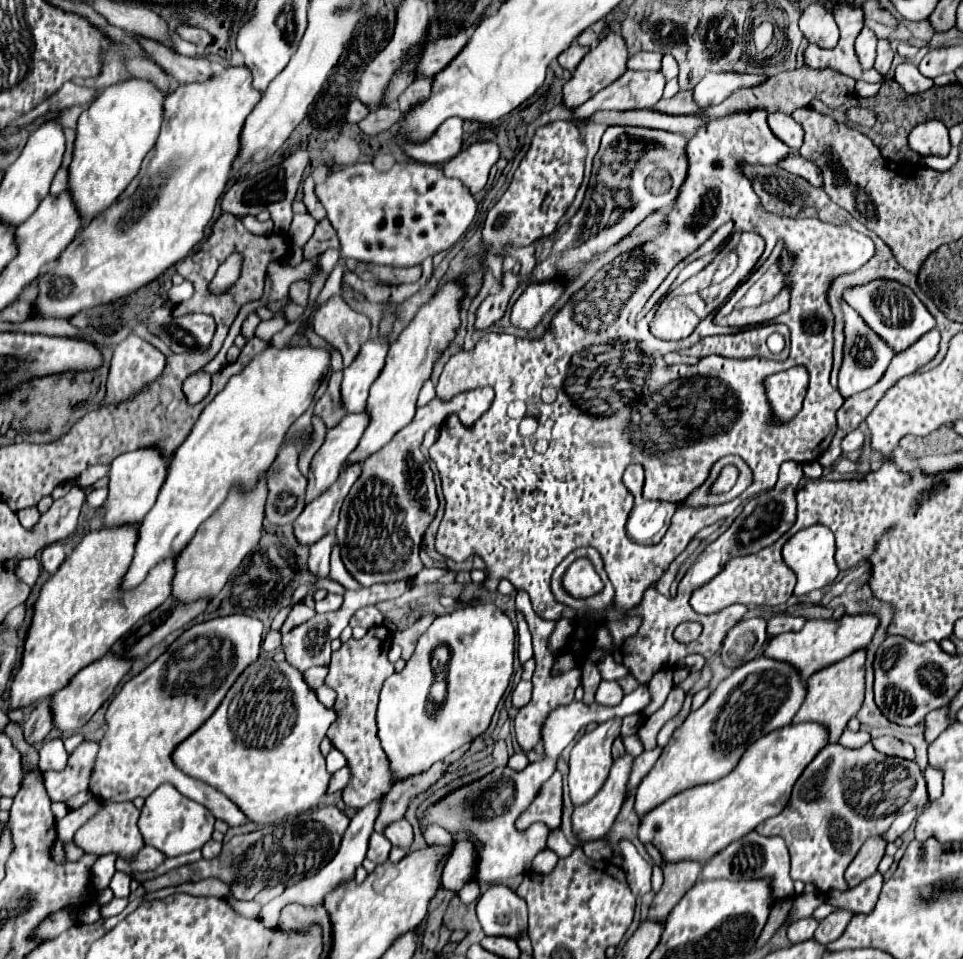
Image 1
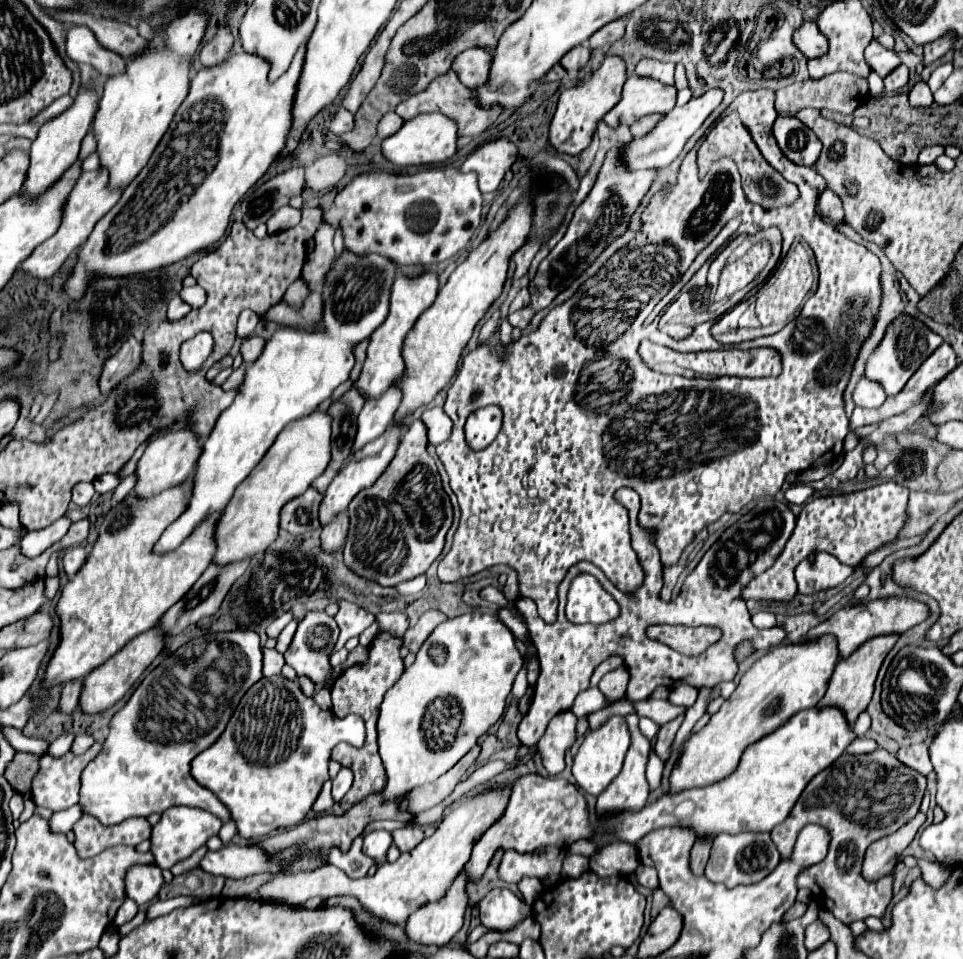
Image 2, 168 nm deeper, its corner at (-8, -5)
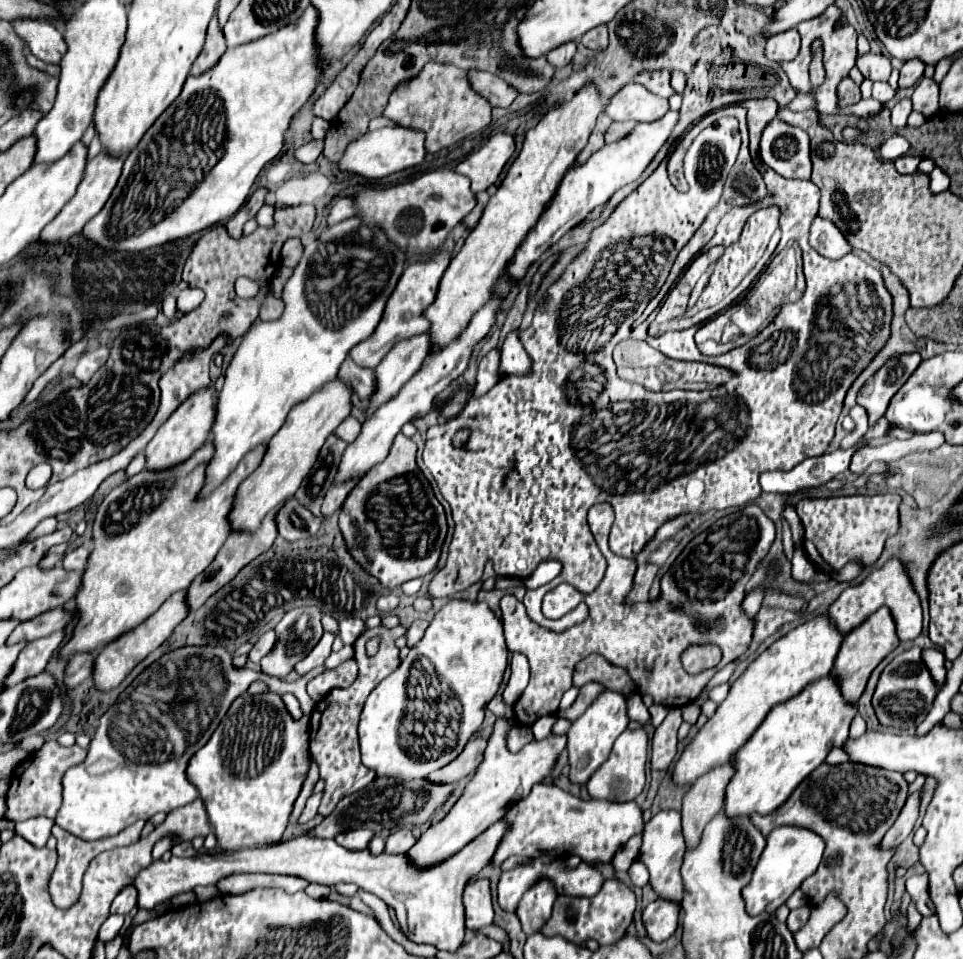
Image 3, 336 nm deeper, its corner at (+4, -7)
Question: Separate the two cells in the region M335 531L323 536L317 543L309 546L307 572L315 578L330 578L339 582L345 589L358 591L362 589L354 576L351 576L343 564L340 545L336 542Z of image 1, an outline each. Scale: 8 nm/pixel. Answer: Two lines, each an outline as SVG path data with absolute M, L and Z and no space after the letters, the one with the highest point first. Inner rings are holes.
M335 531L323 536L317 543L309 546L307 572L315 578L329 578L331 569L331 551L337 541Z
M337 542L334 543L331 551L331 569L329 578L335 582L339 582L345 589L358 591L363 588L354 576L351 576L350 572L348 572L346 565L343 564L340 545Z

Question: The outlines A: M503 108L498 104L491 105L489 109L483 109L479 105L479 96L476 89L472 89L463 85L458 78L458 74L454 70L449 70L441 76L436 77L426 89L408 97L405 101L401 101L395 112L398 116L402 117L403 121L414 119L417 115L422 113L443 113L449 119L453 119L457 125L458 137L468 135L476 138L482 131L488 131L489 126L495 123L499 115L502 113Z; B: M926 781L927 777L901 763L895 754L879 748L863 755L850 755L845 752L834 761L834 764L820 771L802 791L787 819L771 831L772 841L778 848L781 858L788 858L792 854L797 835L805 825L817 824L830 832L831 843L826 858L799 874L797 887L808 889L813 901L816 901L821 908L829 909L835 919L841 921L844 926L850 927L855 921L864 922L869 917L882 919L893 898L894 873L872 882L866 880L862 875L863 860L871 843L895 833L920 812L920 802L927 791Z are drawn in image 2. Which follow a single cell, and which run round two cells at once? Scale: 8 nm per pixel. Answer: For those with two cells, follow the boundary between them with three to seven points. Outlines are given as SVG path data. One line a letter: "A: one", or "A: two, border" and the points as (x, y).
A: one
B: one

